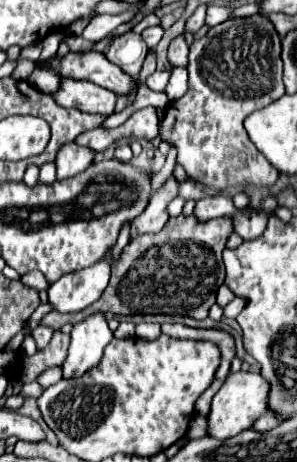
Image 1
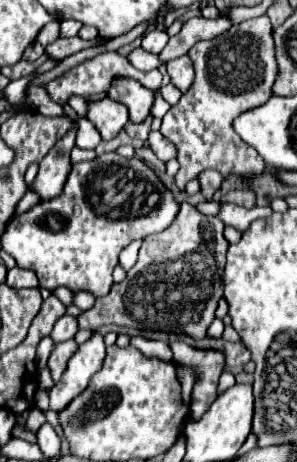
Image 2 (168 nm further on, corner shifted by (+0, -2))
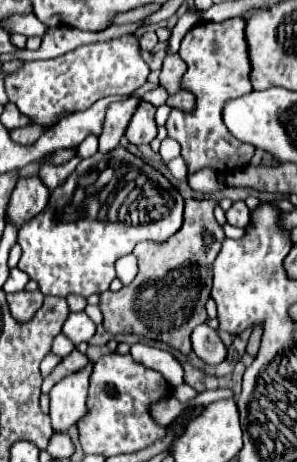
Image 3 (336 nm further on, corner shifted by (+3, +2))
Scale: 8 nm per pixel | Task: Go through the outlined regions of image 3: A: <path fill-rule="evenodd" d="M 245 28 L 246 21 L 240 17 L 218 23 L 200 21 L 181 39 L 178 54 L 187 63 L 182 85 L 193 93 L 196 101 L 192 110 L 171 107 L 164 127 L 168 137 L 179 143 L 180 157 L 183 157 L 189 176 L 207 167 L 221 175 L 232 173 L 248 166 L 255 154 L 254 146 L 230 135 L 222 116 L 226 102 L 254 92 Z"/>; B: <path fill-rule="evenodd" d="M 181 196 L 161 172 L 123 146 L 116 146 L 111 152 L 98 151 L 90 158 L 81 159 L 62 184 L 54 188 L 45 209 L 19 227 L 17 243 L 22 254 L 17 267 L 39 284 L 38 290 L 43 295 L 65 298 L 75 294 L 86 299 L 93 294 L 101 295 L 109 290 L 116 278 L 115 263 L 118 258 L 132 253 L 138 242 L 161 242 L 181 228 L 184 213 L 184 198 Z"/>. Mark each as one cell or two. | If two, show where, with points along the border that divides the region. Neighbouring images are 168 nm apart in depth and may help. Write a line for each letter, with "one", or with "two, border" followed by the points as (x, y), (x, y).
A: one
B: one

